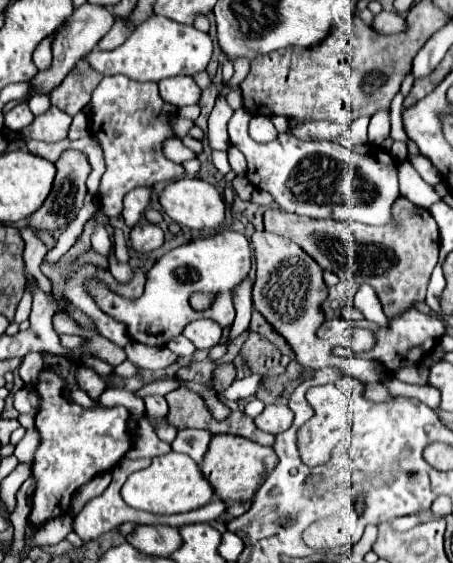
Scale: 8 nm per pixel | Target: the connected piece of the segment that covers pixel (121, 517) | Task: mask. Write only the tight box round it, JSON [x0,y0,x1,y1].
[73,457,153,541]

